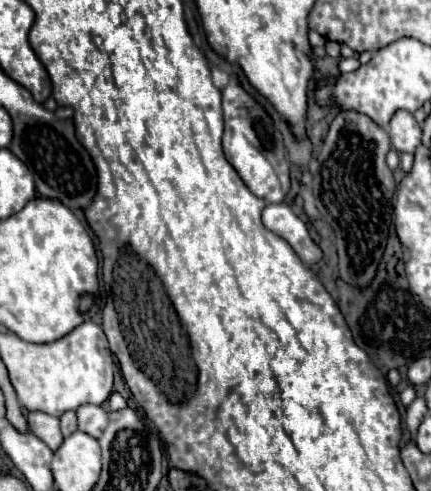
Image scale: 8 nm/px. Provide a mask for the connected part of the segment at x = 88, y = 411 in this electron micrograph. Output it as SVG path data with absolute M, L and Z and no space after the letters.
M83 404L77 410L77 422L79 430L87 432L93 438L99 438L107 426L107 412L103 406L93 406L93 404Z

